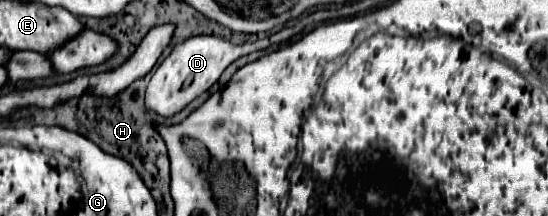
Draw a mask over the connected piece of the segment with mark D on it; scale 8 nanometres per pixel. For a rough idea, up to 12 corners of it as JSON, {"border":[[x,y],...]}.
{"border":[[211,35],[177,43],[153,73],[145,105],[173,115],[205,93],[239,57],[293,37],[257,43]]}

